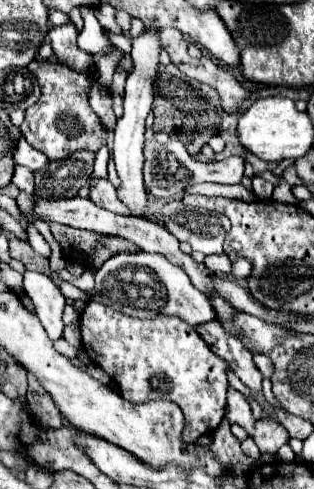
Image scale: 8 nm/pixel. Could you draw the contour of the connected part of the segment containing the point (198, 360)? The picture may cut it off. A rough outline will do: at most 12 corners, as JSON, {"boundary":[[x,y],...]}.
{"boundary":[[88,301],[82,347],[126,401],[174,401],[186,443],[226,413],[228,363],[186,321]]}

